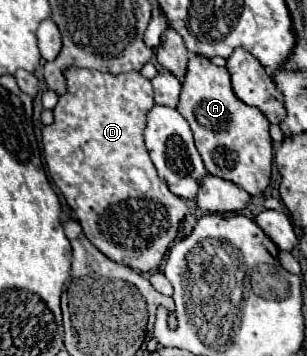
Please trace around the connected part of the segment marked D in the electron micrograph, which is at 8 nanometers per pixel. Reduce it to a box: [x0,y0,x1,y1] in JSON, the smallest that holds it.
[42,67,188,273]

